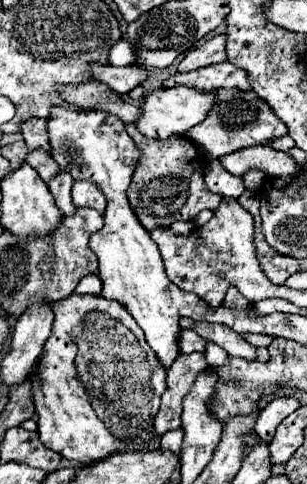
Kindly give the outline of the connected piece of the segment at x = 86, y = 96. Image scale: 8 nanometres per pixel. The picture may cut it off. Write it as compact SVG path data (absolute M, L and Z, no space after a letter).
M89 81L81 85L67 85L63 87L61 95L65 97L65 101L77 103L85 109L101 109L101 111L105 109L121 117L121 121L125 123L133 123L141 113L137 105L119 99L117 95L111 93L111 89L105 83L97 83L97 81Z

